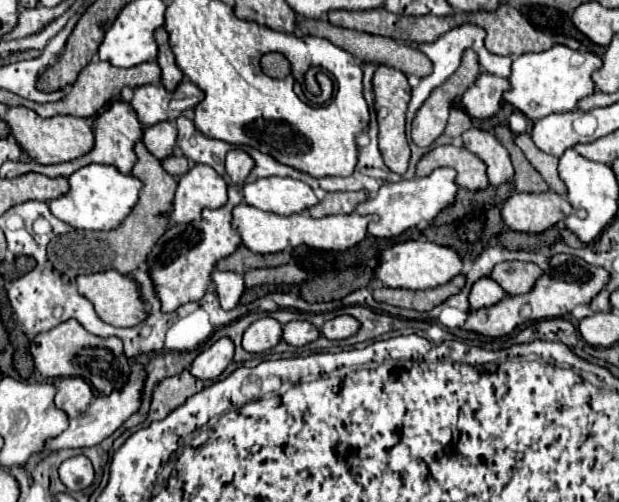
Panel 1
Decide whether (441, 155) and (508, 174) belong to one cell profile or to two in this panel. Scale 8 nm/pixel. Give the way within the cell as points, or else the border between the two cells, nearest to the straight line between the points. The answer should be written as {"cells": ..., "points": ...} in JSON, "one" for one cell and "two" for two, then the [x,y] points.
{"cells":"two","points":[[461,145],[466,147],[472,154],[476,154],[486,164],[489,185]]}

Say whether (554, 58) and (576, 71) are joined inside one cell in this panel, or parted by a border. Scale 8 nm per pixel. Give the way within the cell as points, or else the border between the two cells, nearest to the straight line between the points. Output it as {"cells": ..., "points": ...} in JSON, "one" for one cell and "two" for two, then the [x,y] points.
{"cells":"one","points":[[562,66]]}

